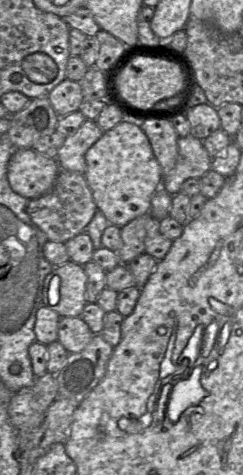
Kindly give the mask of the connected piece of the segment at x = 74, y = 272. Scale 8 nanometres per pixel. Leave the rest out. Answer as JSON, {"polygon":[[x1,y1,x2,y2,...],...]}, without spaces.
{"polygon":[[71,260,55,266,47,275,43,304,60,317,79,317,87,304,87,274,83,265]]}

